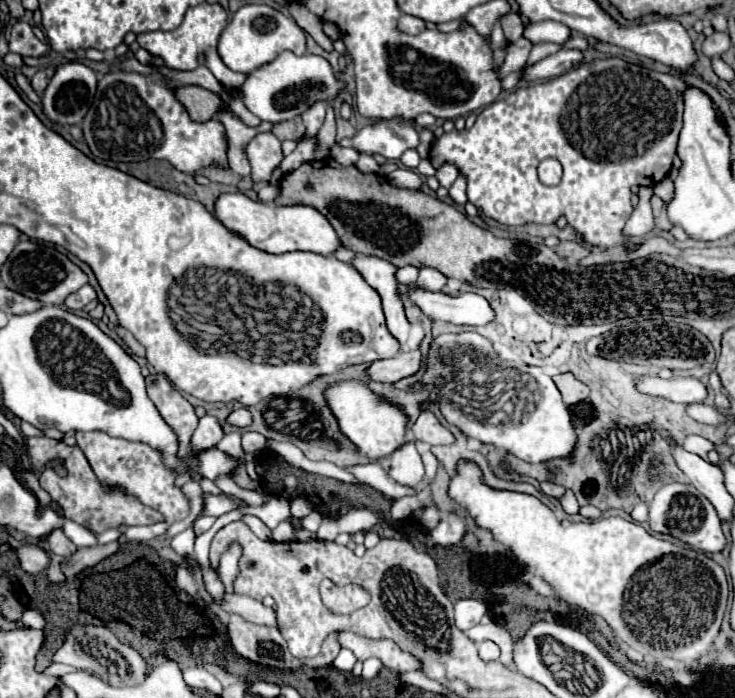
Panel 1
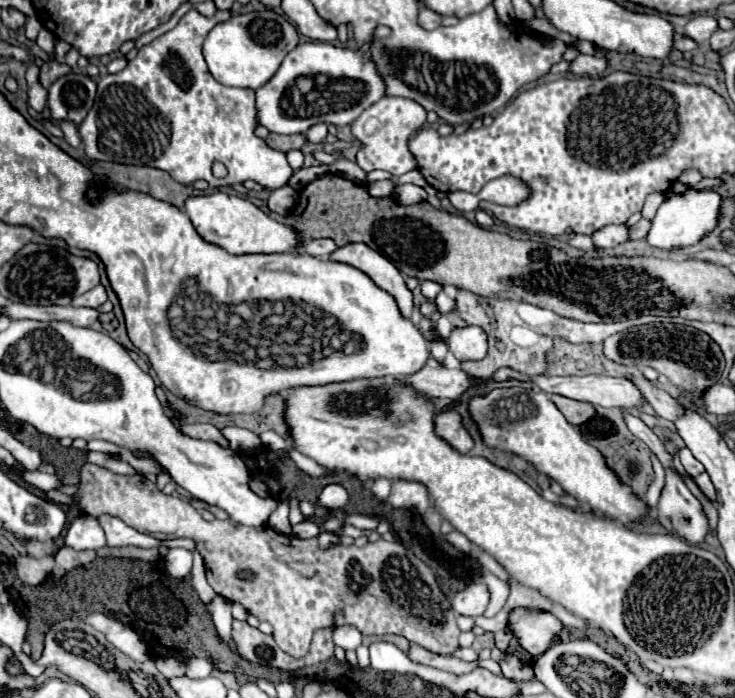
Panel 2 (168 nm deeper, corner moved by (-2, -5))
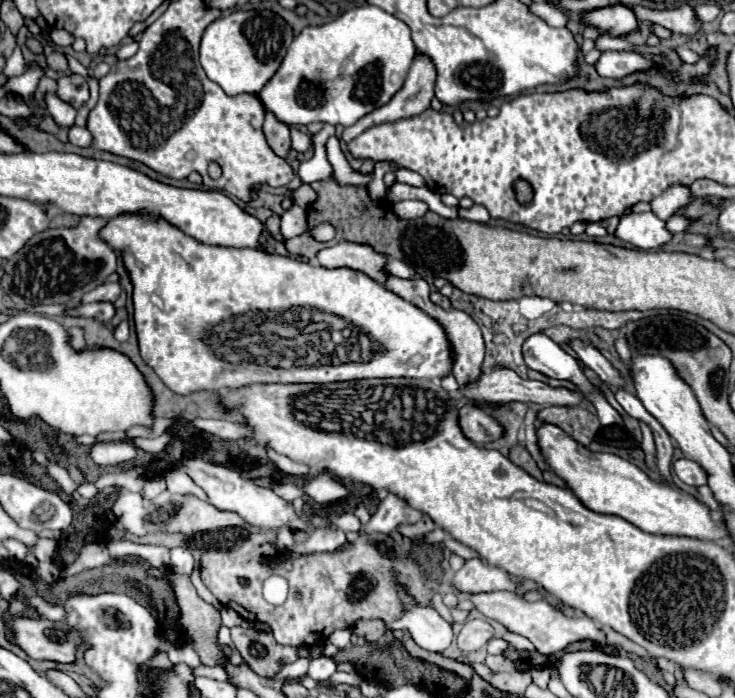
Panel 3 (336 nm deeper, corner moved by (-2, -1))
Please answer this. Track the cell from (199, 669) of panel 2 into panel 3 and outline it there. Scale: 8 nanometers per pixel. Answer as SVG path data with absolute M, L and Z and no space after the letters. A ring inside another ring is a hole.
M190 644L174 646L174 648L168 652L168 656L170 656L172 662L184 662L184 664L188 664L190 668L198 668L198 666L200 666L200 656L196 656L196 650L194 650Z

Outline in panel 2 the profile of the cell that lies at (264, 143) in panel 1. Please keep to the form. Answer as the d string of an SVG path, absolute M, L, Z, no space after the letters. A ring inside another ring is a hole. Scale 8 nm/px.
M194 8L188 10L174 30L164 32L148 46L138 50L138 56L126 64L126 68L118 74L108 74L98 80L98 94L92 110L80 124L80 138L86 148L86 156L92 160L108 160L120 164L144 164L154 166L168 172L180 184L192 184L202 178L210 184L210 188L234 186L246 180L256 180L268 190L282 188L292 176L292 168L286 160L284 152L270 148L262 138L254 134L258 126L256 118L256 100L252 90L228 88L212 80L208 66L202 56L204 36L220 22L226 22L230 12L218 10L212 18L198 14ZM174 78L182 78L182 86L174 82ZM220 160L228 168L228 176L218 180L212 176L212 162Z

